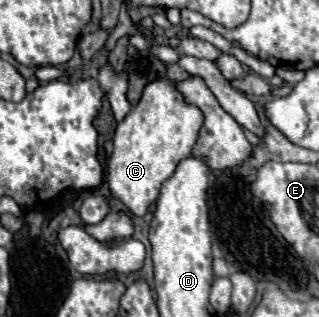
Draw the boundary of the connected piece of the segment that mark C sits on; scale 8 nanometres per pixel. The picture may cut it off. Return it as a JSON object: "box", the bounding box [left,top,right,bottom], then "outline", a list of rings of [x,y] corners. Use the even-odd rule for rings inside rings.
{"box":[106,80,204,216],"outline":[[[156,80],[144,88],[140,102],[116,126],[116,132],[112,138],[114,152],[112,152],[112,156],[108,160],[108,168],[106,168],[106,172],[108,172],[106,180],[108,180],[108,188],[110,188],[112,198],[120,200],[124,204],[124,210],[130,216],[144,216],[148,212],[150,204],[158,200],[162,184],[174,174],[178,162],[190,156],[192,146],[196,144],[198,132],[202,128],[202,122],[204,122],[202,112],[196,106],[186,104],[182,100],[182,94],[174,88],[174,84],[170,80]]]}

